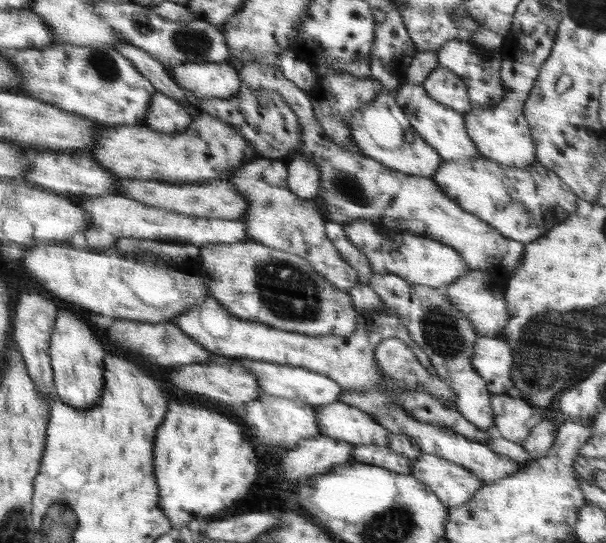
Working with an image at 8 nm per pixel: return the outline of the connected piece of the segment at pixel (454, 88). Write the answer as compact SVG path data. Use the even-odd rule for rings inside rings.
M438 67L422 82L426 94L436 102L457 112L465 113L471 110L468 100L467 85L459 75L447 68Z

